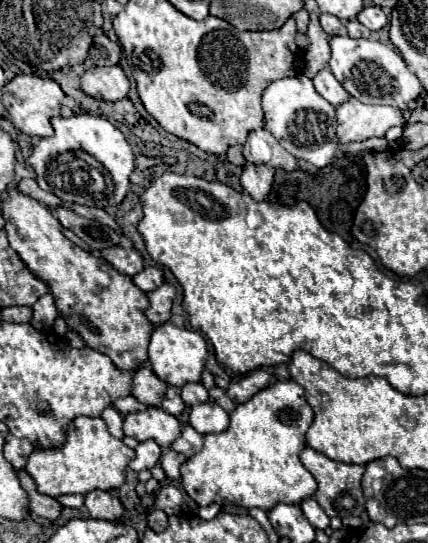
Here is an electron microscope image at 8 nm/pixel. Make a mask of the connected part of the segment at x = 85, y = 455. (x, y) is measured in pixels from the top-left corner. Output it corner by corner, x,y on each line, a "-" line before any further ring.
78,417
70,423
68,441
64,447
54,451
34,451
26,463
26,471
36,481
40,493
50,497
60,495
86,495
94,489
112,491
118,489
126,479
126,467
134,459
134,449
126,447
120,439
108,433
102,419

